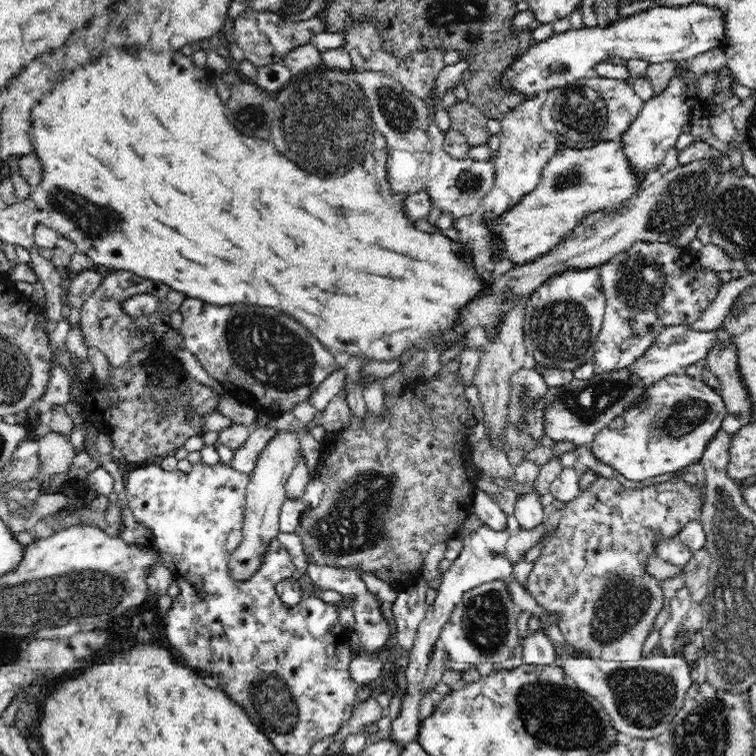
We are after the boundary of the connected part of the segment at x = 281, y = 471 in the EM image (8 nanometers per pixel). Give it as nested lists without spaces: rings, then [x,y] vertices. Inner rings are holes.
[[[278,430],[278,434],[272,436],[270,442],[264,446],[264,450],[258,454],[258,462],[254,470],[249,473],[242,542],[232,552],[228,562],[228,570],[234,580],[250,580],[251,576],[260,572],[269,549],[277,543],[278,533],[281,532],[279,526],[281,507],[287,500],[286,483],[300,458],[298,436],[301,435],[297,435],[296,431]]]

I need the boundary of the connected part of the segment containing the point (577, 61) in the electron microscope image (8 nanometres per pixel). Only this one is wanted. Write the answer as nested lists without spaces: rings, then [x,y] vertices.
[[[702,3],[652,7],[628,18],[620,18],[607,28],[583,27],[563,34],[554,33],[523,53],[501,77],[501,86],[529,97],[543,96],[554,88],[570,85],[582,78],[593,78],[595,66],[613,57],[680,64],[720,47],[727,29],[728,16],[719,7]]]

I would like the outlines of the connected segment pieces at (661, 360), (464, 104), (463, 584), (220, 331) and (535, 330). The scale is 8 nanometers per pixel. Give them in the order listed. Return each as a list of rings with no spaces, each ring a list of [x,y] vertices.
[[[670,326],[664,328],[658,338],[654,340],[654,344],[650,346],[645,356],[636,362],[634,365],[626,366],[632,373],[636,373],[638,377],[653,383],[654,381],[662,380],[662,378],[670,375],[686,375],[686,368],[700,362],[704,356],[708,354],[708,348],[718,348],[722,341],[718,337],[719,333],[726,333],[723,330],[713,331],[696,331],[690,326]]]
[[[458,101],[448,110],[452,126],[463,134],[470,147],[488,145],[491,133],[488,130],[488,119],[479,107],[472,105],[470,101]]]
[[[482,524],[478,529],[472,531],[471,534],[465,536],[462,543],[462,550],[460,557],[453,562],[450,569],[442,573],[442,580],[440,580],[440,588],[436,588],[437,597],[434,603],[429,606],[424,620],[420,622],[417,629],[417,638],[412,650],[407,667],[403,676],[403,692],[400,694],[401,709],[398,717],[391,722],[392,730],[389,736],[392,741],[398,741],[402,747],[406,746],[412,739],[418,735],[419,720],[419,704],[421,700],[421,680],[427,671],[427,666],[430,664],[432,658],[432,650],[437,643],[440,643],[440,634],[446,622],[450,620],[450,614],[454,612],[456,604],[462,600],[464,592],[476,588],[482,582],[490,582],[492,580],[499,580],[506,585],[510,596],[516,603],[520,611],[528,612],[539,618],[546,616],[546,609],[538,604],[538,601],[530,594],[530,591],[514,577],[513,565],[506,557],[505,544],[510,538],[508,531],[498,532],[493,531],[486,524]]]
[[[186,297],[179,312],[183,318],[180,331],[184,337],[184,348],[190,350],[204,370],[222,384],[228,396],[252,407],[258,406],[261,414],[271,416],[273,412],[291,412],[290,408],[294,408],[296,404],[308,402],[310,394],[332,372],[336,372],[336,366],[340,370],[336,356],[328,348],[323,347],[305,326],[276,309],[258,308],[252,304],[218,306]]]
[[[599,269],[566,270],[556,277],[540,284],[526,305],[524,316],[525,342],[527,353],[534,357],[538,368],[556,370],[576,370],[578,366],[594,362],[597,338],[605,315],[606,299],[603,298]]]

